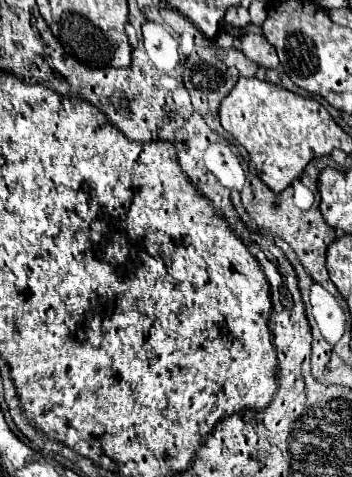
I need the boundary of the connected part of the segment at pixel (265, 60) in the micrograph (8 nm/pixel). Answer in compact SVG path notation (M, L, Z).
M244 34L240 38L240 50L254 60L256 64L264 66L264 68L276 68L278 66L278 56L274 46L262 36L262 34Z

